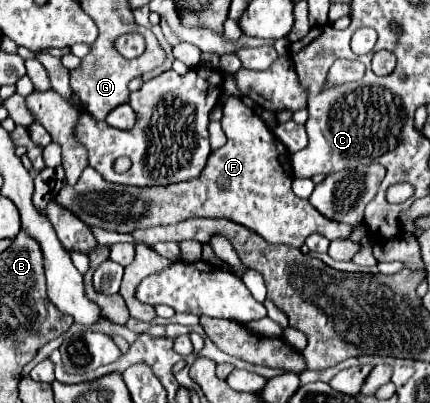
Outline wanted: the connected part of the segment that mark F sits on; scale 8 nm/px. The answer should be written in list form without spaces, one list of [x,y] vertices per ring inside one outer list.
[[[235,96],[225,98],[221,126],[227,136],[225,146],[213,150],[203,174],[189,182],[147,188],[121,186],[103,180],[93,168],[85,168],[79,182],[75,186],[65,186],[55,202],[69,208],[79,218],[81,206],[85,206],[85,224],[101,224],[101,228],[115,232],[179,224],[187,218],[227,218],[257,232],[271,244],[287,244],[295,248],[301,248],[305,238],[315,232],[329,240],[351,238],[353,226],[321,216],[309,200],[301,200],[293,194],[289,150],[277,140],[273,130],[269,130],[253,108],[245,106]]]

